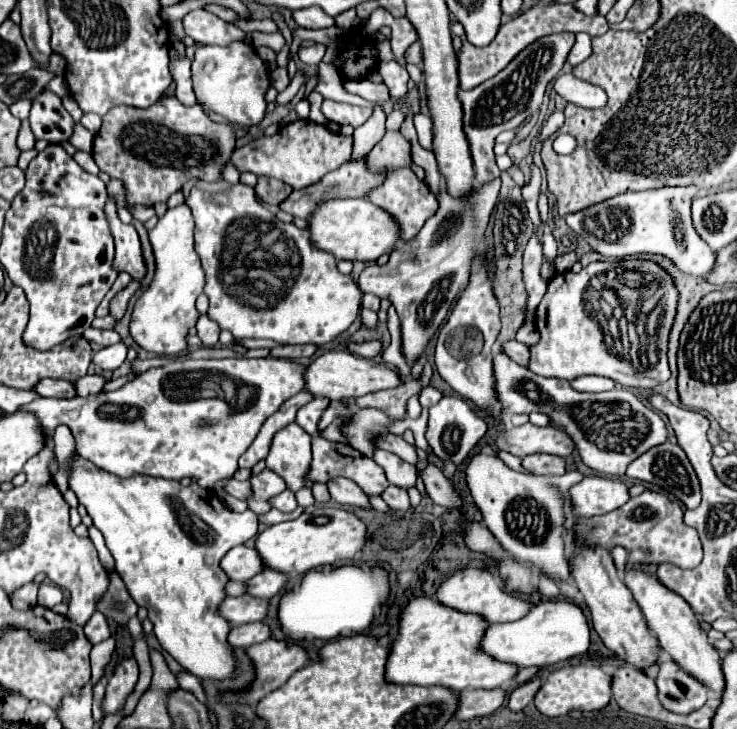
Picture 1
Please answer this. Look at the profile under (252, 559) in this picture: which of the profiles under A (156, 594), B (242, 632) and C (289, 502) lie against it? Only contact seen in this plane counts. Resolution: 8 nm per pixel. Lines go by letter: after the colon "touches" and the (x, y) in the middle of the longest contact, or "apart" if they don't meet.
A: touches (222, 558)
B: apart
C: apart

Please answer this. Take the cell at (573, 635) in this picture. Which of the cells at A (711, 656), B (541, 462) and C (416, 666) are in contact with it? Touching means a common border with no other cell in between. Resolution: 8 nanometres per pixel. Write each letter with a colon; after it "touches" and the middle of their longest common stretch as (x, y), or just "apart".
A: apart
B: apart
C: touches (490, 655)

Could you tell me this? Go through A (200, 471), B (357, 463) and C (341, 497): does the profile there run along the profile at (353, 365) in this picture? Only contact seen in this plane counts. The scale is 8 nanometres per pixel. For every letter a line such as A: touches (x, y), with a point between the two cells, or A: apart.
A: touches (302, 377)
B: apart
C: apart

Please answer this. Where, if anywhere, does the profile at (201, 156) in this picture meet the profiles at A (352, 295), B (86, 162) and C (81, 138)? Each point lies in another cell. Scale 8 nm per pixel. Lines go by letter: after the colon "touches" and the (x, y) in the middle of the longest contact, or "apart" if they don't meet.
A: touches (206, 180)
B: touches (95, 162)
C: touches (92, 142)

